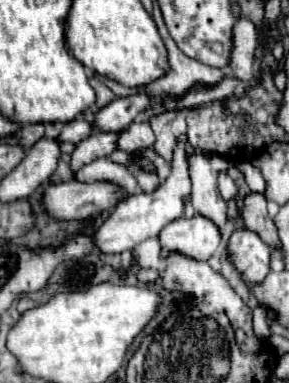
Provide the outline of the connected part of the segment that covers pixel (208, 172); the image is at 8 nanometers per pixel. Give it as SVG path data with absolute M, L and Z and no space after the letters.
M197 151L189 157L189 177L193 183L191 203L199 215L209 217L219 229L227 219L227 205L219 193L217 177L225 173L231 163L209 151Z

